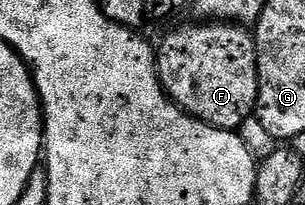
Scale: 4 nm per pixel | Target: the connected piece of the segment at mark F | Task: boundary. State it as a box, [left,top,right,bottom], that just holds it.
[156,22,257,131]

